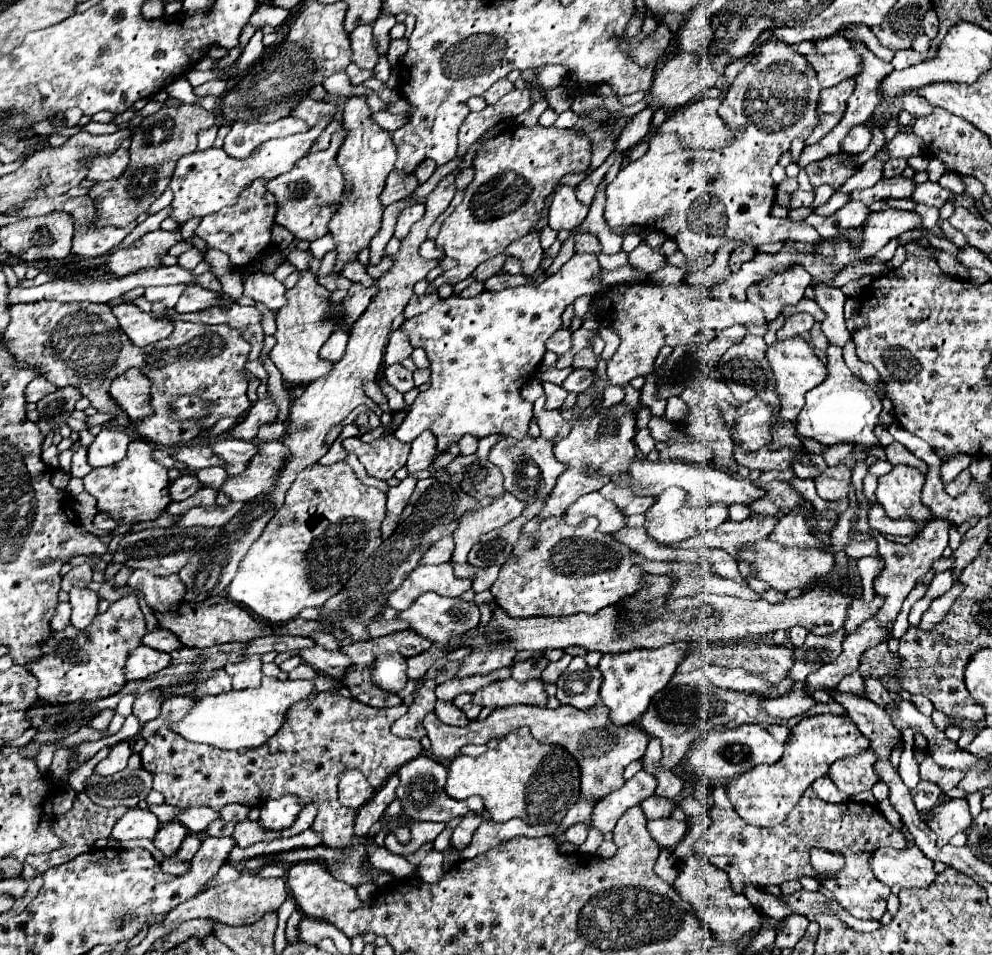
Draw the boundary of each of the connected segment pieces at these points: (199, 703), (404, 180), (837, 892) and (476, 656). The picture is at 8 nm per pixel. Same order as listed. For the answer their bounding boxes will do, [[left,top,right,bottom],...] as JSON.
[[170,678,316,750],[380,170,418,206],[694,786,906,920],[456,646,516,678]]

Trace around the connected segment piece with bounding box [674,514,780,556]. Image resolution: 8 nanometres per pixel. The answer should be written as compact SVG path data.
M752 514L742 522L724 522L720 528L708 532L708 536L694 536L682 544L674 544L680 548L722 548L734 556L736 548L740 550L742 544L766 538L774 526L778 524L780 516L758 516Z

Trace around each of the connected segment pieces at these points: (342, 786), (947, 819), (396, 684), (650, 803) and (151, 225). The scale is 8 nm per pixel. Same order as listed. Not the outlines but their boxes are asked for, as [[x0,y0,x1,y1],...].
[[338,768,374,810],[928,798,972,848],[372,654,408,692],[640,794,674,820],[120,206,170,246]]

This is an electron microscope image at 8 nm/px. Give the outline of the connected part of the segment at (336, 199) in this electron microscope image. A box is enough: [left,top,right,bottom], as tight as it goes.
[266,130,344,242]

